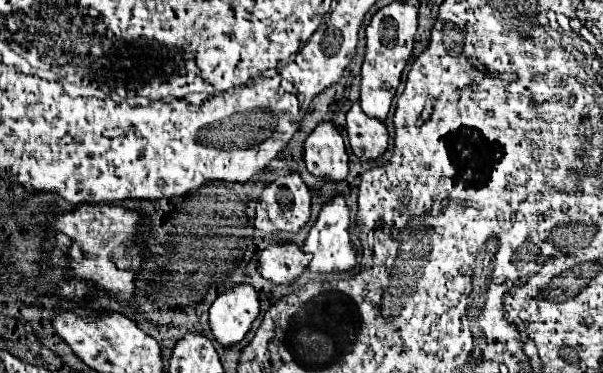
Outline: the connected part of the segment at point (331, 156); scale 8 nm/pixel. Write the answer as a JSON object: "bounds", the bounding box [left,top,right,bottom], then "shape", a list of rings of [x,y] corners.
{"bounds":[304,123,348,181],"shape":[[[318,123],[304,143],[304,161],[312,175],[330,181],[342,181],[348,175],[348,155],[340,129],[330,123]]]}

